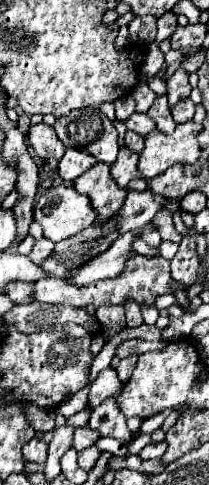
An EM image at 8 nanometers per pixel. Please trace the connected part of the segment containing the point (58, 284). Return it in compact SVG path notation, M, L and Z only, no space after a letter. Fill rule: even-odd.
M134 251L134 255L130 255L130 259L126 261L126 267L122 269L122 273L114 279L102 279L98 283L90 283L86 287L70 287L66 281L60 279L44 279L36 283L36 291L34 291L34 299L42 301L42 303L52 303L52 305L72 305L72 307L80 307L80 309L88 309L88 307L102 307L102 305L126 305L128 301L138 303L140 307L154 307L156 297L166 295L166 293L174 293L174 291L186 291L190 287L186 287L184 283L178 283L170 277L170 261L166 261L164 257L146 257Z

